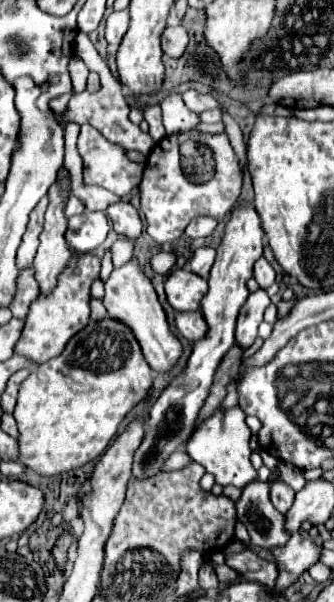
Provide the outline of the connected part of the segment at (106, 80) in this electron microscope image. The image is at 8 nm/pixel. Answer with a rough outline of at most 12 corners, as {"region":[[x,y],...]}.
{"region":[[87,35],[75,53],[101,89],[73,95],[59,123],[91,125],[145,157],[155,141],[129,121],[123,87]]}

